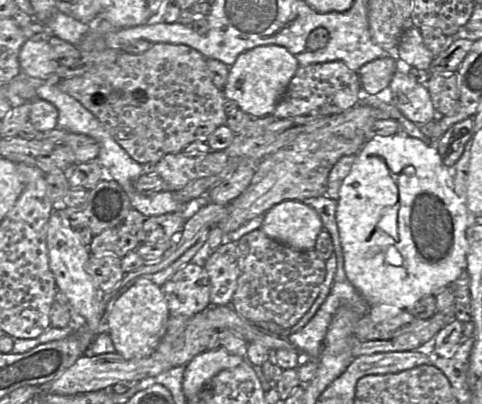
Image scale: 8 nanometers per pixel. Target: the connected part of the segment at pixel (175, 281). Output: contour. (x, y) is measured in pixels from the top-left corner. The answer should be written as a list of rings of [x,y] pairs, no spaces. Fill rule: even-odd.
[[[189,262],[162,286],[170,315],[192,317],[210,303],[210,279],[204,267]]]

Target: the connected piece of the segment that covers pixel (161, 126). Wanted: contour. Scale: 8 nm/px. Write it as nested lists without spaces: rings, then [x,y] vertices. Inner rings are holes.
[[[155,43],[140,54],[121,52],[114,63],[99,66],[82,76],[61,79],[57,86],[88,109],[116,143],[142,165],[157,163],[167,154],[182,152],[193,142],[207,143],[210,134],[225,125],[228,117],[224,110],[226,98],[222,89],[212,82],[206,58],[196,49],[183,44]]]

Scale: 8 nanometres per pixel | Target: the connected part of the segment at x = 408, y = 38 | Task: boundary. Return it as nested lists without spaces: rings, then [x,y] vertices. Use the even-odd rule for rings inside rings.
[[[408,26],[397,45],[397,59],[401,59],[420,71],[427,72],[434,55],[425,47],[420,29]]]

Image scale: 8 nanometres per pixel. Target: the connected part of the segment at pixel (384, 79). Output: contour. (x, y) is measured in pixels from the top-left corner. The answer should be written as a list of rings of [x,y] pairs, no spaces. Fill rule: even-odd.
[[[383,57],[370,61],[358,70],[361,87],[368,94],[375,95],[389,86],[396,71],[394,57]]]

